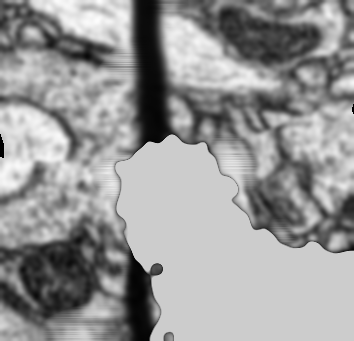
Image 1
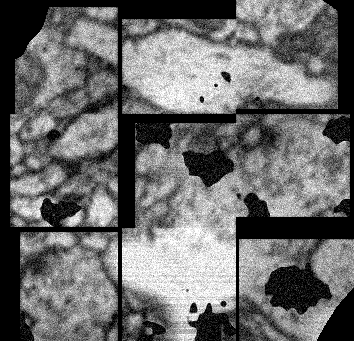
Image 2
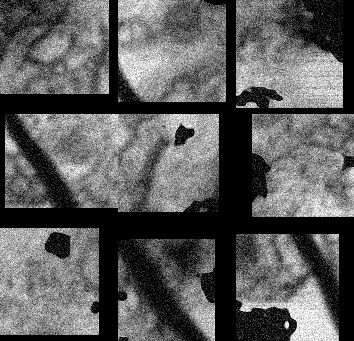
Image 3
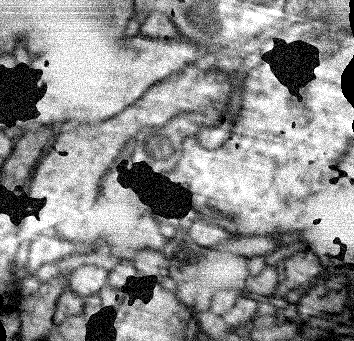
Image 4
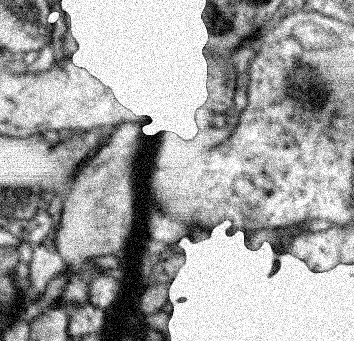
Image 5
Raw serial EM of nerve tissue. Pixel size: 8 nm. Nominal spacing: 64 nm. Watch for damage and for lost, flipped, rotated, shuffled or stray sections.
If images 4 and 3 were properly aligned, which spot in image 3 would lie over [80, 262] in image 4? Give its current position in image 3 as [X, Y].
[45, 30]

